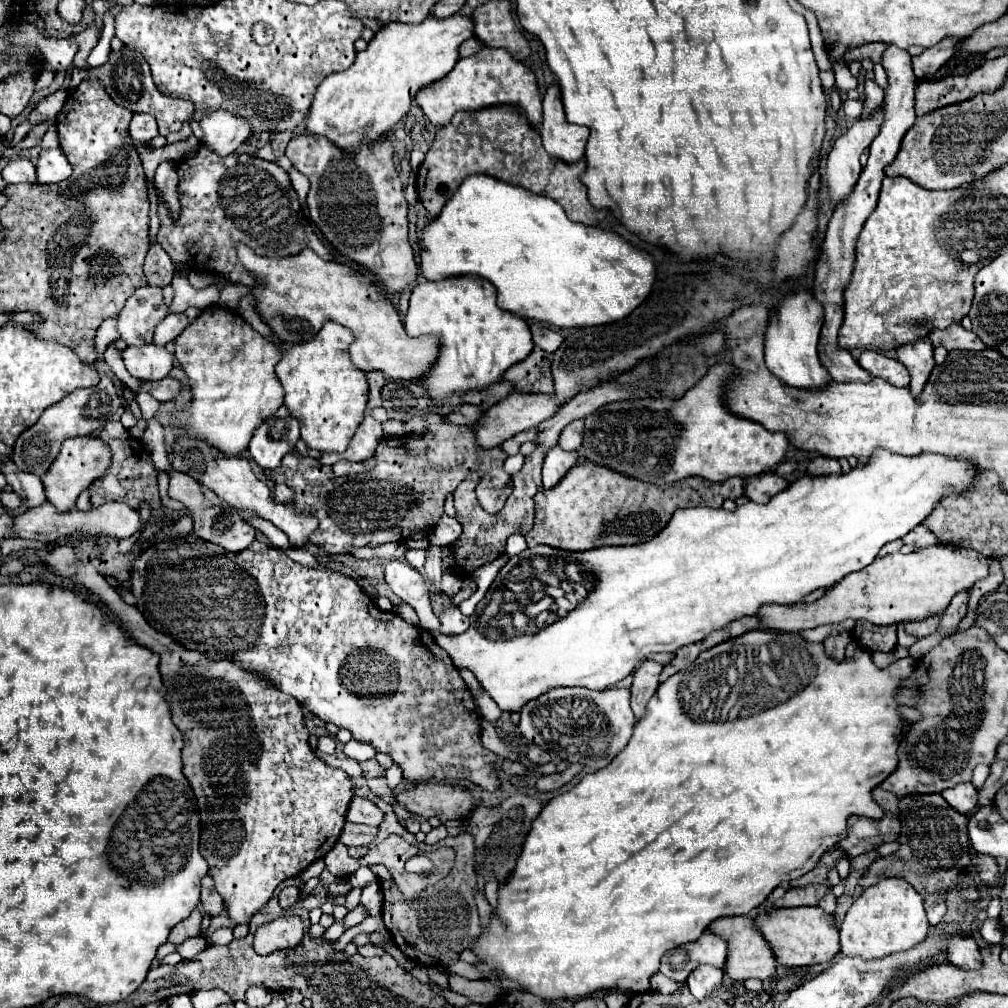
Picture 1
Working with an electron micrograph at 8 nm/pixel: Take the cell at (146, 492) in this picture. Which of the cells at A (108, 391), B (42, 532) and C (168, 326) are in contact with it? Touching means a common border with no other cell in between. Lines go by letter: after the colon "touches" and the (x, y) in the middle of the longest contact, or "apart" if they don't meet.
A: touches (104, 426)
B: touches (117, 502)
C: apart

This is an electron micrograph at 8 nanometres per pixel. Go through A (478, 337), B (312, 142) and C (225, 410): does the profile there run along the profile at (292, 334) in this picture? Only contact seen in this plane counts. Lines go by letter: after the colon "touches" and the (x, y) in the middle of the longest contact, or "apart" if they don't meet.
A: touches (421, 335)
B: touches (384, 288)
C: touches (227, 307)

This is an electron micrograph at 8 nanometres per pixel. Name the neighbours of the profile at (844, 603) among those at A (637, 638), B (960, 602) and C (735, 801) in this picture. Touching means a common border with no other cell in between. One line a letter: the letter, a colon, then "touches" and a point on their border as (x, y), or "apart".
A: touches (851, 572)
B: touches (951, 599)
C: touches (789, 631)

